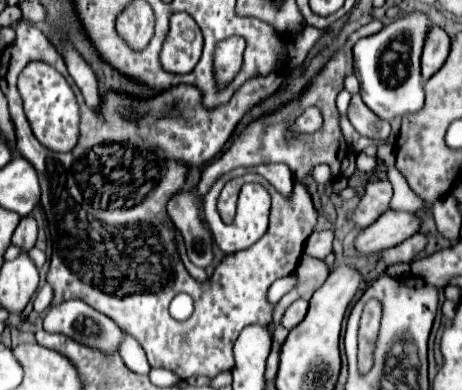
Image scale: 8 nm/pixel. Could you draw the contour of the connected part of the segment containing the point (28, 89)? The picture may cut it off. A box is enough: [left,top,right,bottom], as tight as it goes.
[18,62,80,152]

